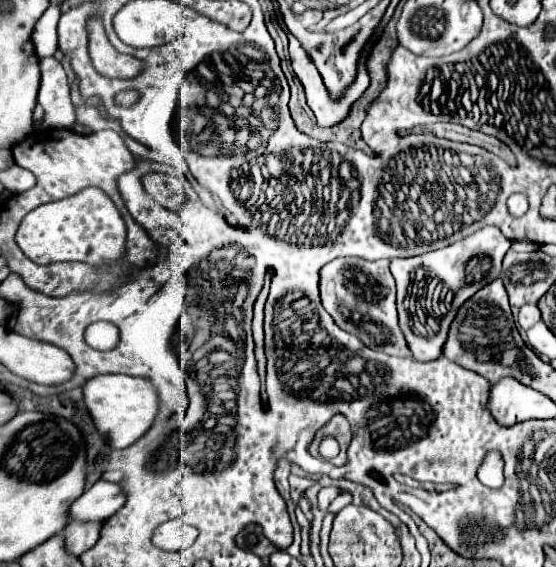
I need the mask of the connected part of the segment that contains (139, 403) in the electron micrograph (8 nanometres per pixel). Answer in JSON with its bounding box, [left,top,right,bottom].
[83,375,159,449]

